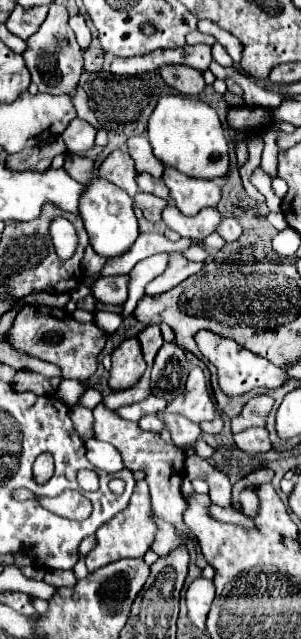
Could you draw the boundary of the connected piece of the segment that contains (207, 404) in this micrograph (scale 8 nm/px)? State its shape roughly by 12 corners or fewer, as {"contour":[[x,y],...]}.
{"contour":[[200,368],[190,372],[186,390],[164,412],[194,424],[212,420],[212,402]]}

